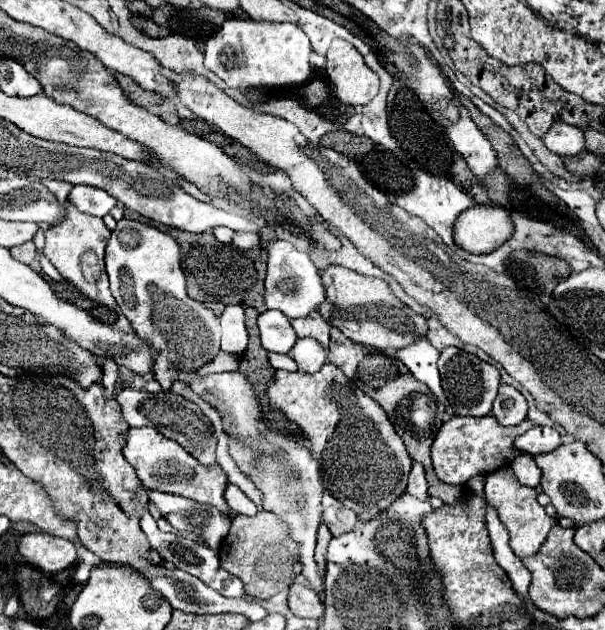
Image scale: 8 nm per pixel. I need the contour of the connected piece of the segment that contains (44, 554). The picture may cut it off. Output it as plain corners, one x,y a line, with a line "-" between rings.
28,533
20,541
22,557
46,573
56,573
76,561
74,543
46,533

